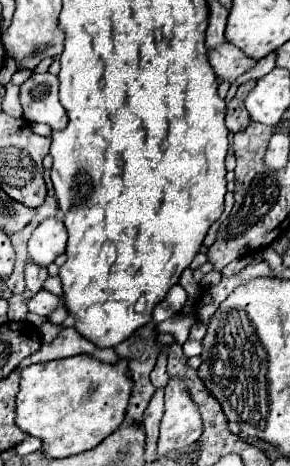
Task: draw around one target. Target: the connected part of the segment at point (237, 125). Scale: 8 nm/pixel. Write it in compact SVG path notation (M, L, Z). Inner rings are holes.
M253 80L241 84L241 86L237 88L237 94L233 96L233 100L227 104L225 126L227 126L227 130L229 130L231 134L237 134L237 132L245 130L245 128L249 126L249 122L251 122L249 116L247 116L247 112L245 112L245 108L243 108L243 98L247 96L247 92L249 92L253 86L255 86Z

